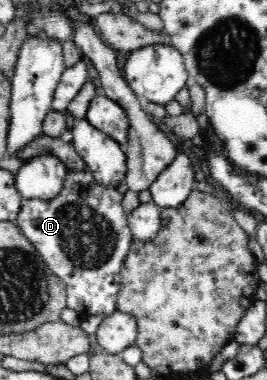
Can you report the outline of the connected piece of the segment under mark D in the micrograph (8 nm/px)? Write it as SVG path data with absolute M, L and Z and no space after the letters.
M67 168L67 175L57 196L51 200L23 198L23 205L17 215L16 226L34 245L50 271L65 283L67 307L79 314L81 320L89 316L104 319L118 311L120 272L133 240L129 215L120 204L122 195L114 186L98 182L88 169Z

